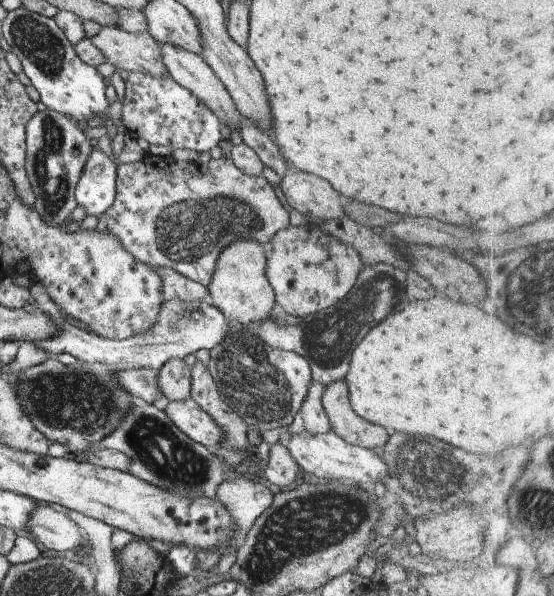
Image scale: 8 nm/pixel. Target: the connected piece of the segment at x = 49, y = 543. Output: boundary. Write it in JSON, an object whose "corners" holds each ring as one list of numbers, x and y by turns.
{"corners":[[34,504,34,511,30,512,24,534,31,540,37,540,47,550,55,552,80,550,87,546,84,532,67,515,45,504]]}

